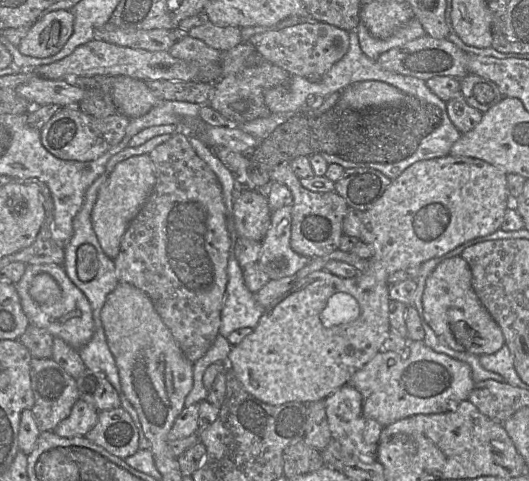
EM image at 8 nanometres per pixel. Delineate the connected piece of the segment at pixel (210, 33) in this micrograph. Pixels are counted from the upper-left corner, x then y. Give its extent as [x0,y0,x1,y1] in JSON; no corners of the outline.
[188,21,241,53]

